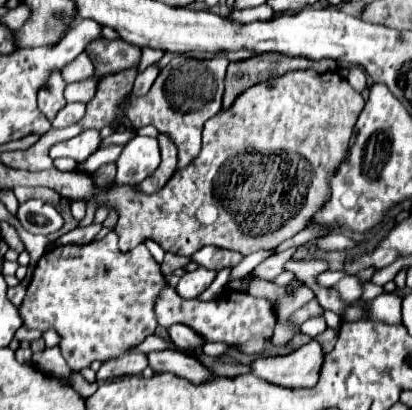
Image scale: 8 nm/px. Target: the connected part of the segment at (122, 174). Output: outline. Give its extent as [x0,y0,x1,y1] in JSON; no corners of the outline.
[116,135,158,185]

